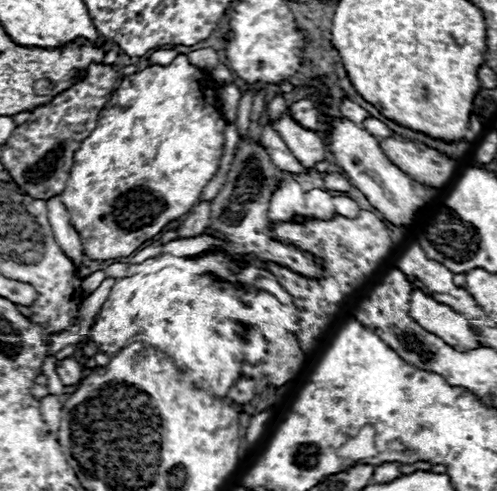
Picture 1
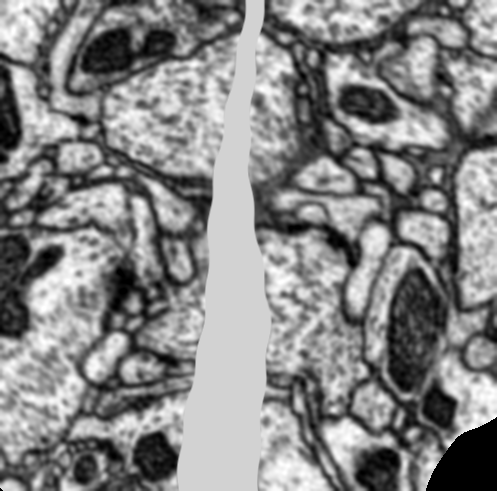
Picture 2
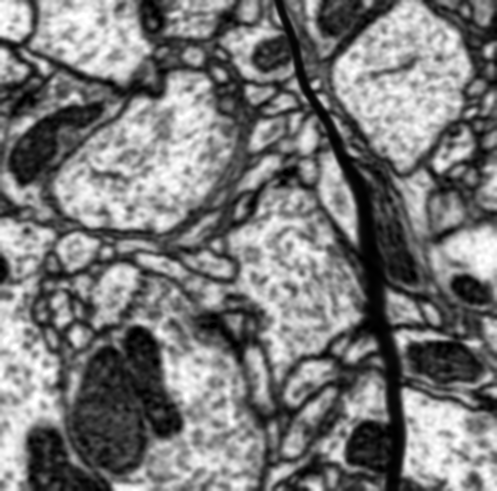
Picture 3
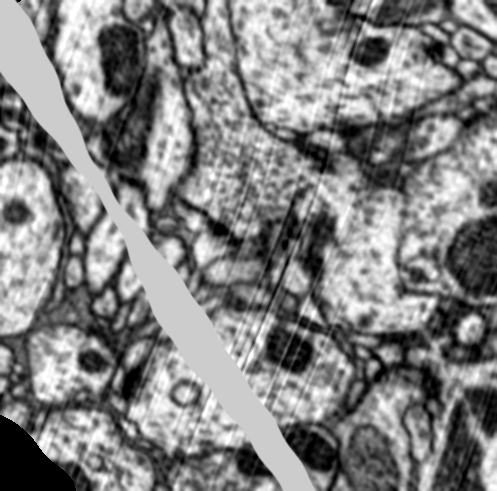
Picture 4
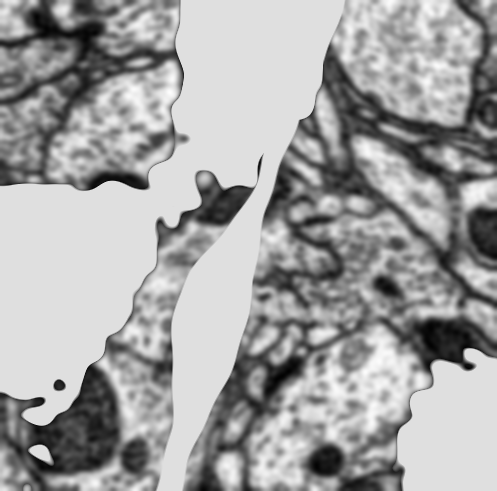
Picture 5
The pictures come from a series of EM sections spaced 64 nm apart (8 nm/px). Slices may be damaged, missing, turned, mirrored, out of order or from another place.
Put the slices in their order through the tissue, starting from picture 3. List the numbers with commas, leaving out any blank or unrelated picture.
3, 2, 4, 1, 5

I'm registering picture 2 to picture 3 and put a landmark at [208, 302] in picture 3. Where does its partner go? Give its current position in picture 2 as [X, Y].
[143, 272]

